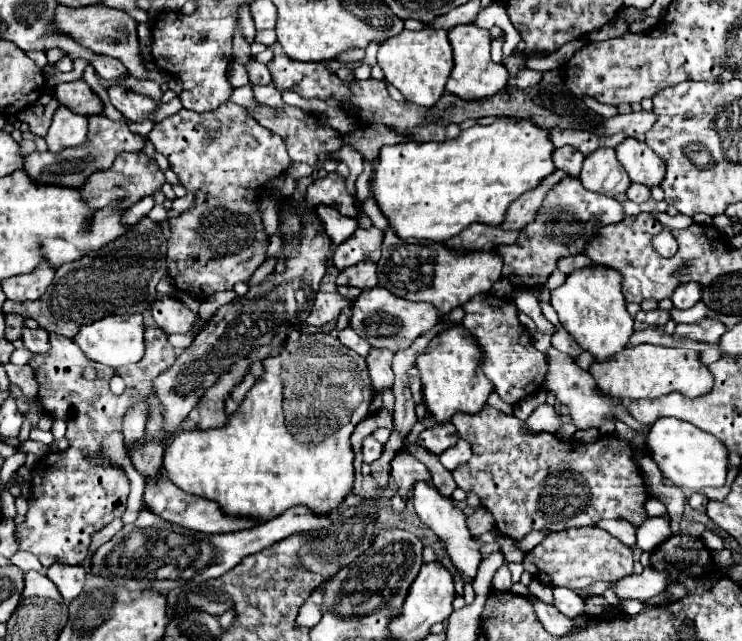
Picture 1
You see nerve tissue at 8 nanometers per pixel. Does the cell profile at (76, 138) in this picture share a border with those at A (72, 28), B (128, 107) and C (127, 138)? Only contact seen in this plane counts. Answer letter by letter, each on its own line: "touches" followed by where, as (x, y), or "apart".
A: apart
B: apart
C: touches (74, 145)

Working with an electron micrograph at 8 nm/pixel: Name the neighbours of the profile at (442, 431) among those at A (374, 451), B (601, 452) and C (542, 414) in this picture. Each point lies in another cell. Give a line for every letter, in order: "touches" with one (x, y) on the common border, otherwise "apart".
A: apart
B: touches (455, 428)
C: apart

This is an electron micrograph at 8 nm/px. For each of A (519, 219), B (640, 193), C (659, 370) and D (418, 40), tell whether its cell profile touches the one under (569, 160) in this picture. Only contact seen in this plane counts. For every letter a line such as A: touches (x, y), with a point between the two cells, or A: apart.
A: touches (562, 170)
B: apart
C: apart
D: apart

